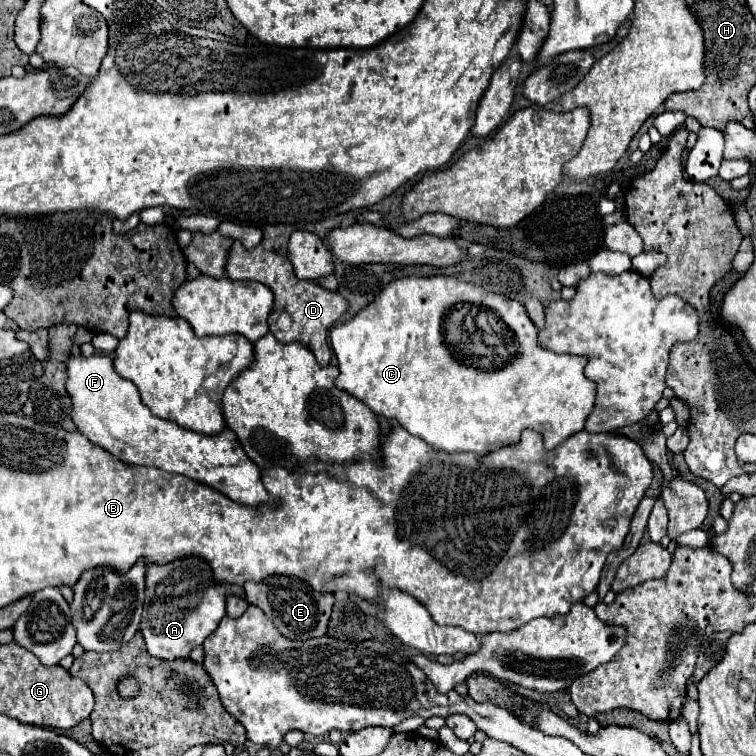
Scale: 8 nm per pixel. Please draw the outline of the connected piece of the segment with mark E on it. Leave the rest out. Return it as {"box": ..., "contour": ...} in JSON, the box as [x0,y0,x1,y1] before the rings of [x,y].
{"box":[243,575,335,639],"contour":[[[271,575],[265,581],[247,581],[243,585],[245,597],[251,605],[263,609],[263,613],[273,621],[281,635],[289,639],[311,639],[321,637],[327,631],[327,621],[331,617],[331,607],[335,603],[335,595],[319,593],[309,583],[291,577],[291,575]]]}

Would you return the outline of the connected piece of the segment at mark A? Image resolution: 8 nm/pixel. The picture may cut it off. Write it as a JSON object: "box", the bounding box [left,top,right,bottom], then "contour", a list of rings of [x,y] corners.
{"box":[141,555,225,659],"contour":[[[189,555],[169,563],[147,565],[147,589],[141,619],[141,633],[149,655],[159,659],[187,659],[191,649],[203,645],[219,621],[225,617],[225,585],[215,583],[211,565],[199,557]]]}

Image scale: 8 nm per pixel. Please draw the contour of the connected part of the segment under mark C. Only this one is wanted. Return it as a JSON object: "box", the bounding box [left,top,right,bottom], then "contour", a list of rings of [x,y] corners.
{"box":[331,275,597,455],"contour":[[[443,275],[405,277],[405,279],[389,283],[389,287],[385,287],[385,291],[381,291],[381,295],[373,303],[369,303],[369,307],[365,307],[365,311],[359,311],[351,321],[331,329],[331,345],[333,345],[333,351],[337,355],[339,371],[341,371],[341,375],[335,379],[335,387],[341,391],[347,391],[349,395],[353,395],[361,403],[365,403],[371,409],[371,413],[375,413],[377,417],[391,421],[391,423],[397,423],[405,431],[409,431],[411,435],[423,439],[435,451],[489,455],[491,451],[497,451],[501,447],[517,445],[523,429],[533,429],[533,431],[541,433],[545,449],[549,451],[549,449],[561,445],[567,437],[583,431],[587,417],[591,415],[593,405],[595,405],[597,383],[587,379],[583,373],[585,365],[587,365],[587,357],[559,355],[551,349],[545,349],[539,343],[539,329],[529,319],[529,315],[521,303],[505,301],[503,295],[489,293],[489,291],[485,291],[473,283],[465,283],[465,281],[459,281],[455,277],[443,277]]]}

